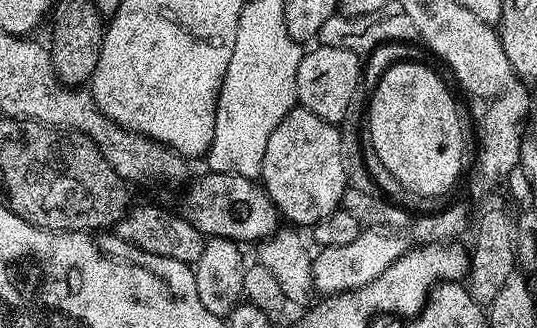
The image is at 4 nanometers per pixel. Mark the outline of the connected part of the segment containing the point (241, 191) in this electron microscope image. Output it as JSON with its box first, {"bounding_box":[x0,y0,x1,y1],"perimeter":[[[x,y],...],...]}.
{"bounding_box":[184,171,280,246],"perimeter":[[[207,171],[205,175],[185,189],[187,192],[186,209],[184,209],[185,217],[196,230],[202,232],[204,237],[219,236],[247,246],[246,244],[261,242],[278,231],[280,213],[257,179],[240,174],[211,171]]]}

